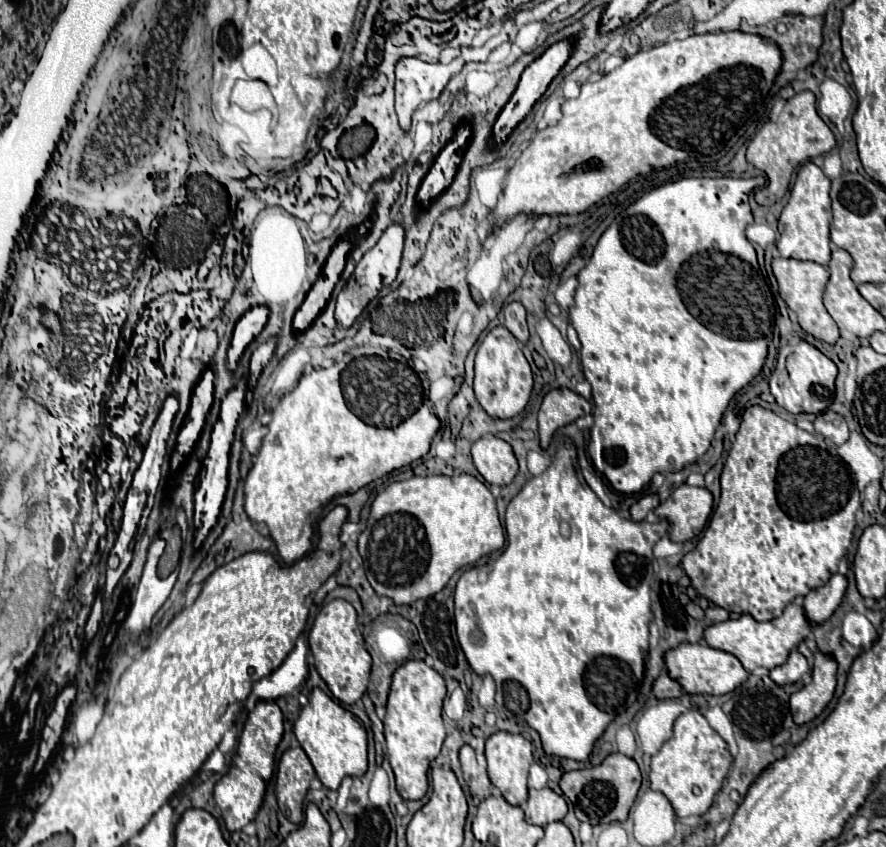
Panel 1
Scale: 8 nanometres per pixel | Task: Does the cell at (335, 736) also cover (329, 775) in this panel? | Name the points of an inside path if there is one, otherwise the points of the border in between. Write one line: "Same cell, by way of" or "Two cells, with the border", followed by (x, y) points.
Same cell, by way of (331, 770)

